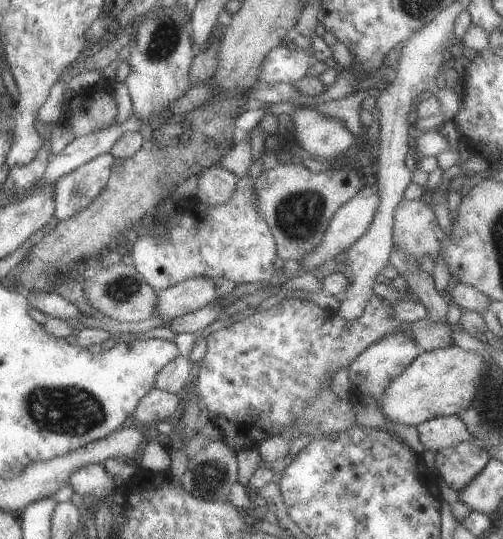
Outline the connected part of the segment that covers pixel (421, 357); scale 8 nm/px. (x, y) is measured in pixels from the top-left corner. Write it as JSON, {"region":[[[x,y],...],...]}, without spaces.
{"region":[[[457,345],[427,353],[419,351],[405,371],[385,387],[381,399],[377,399],[375,405],[391,425],[403,427],[417,427],[435,417],[457,417],[473,403],[483,375],[485,359],[479,353],[463,351]]]}

